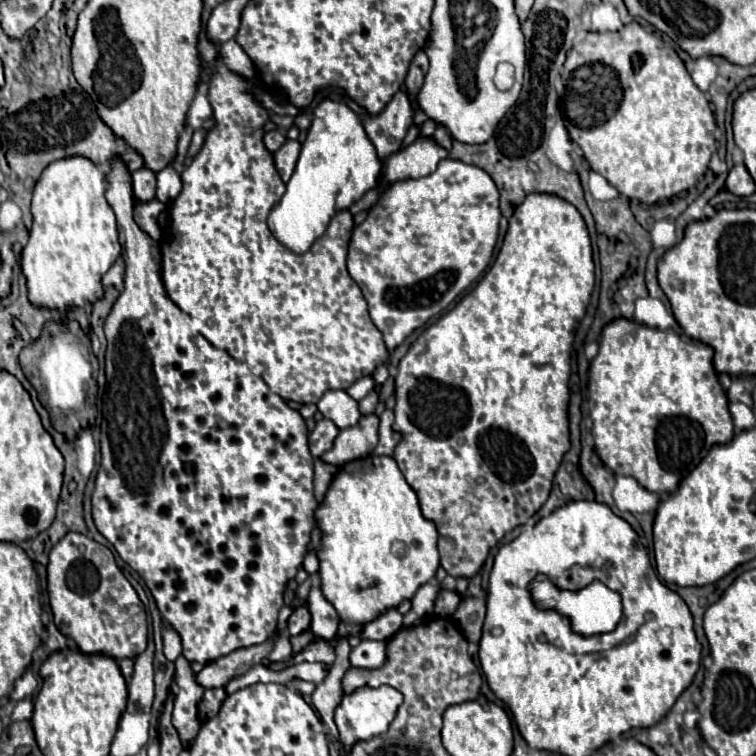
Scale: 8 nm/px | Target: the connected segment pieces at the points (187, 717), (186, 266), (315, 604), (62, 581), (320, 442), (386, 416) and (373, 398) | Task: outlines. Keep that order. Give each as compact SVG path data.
M179 655L175 659L175 667L177 667L175 673L177 673L179 693L175 697L173 725L179 731L183 747L189 749L189 745L193 743L193 739L199 733L199 727L201 727L201 721L199 721L199 715L197 715L197 705L201 701L203 687L197 685L195 673L193 673L189 661L183 655Z
M231 71L227 73L215 73L211 79L209 79L209 91L207 91L207 99L215 111L215 127L209 131L201 151L197 153L197 157L193 159L193 163L183 169L181 173L181 183L183 183L183 189L179 193L179 197L169 205L169 215L171 215L171 225L169 225L169 231L167 235L163 237L161 241L161 255L163 255L163 261L161 261L161 273L163 273L163 283L165 283L165 291L169 295L169 299L187 315L191 315L193 319L199 321L201 325L201 333L203 337L217 349L225 349L233 359L237 359L239 363L247 365L255 375L259 375L271 391L275 391L277 395L281 395L285 401L295 401L295 403L317 403L321 399L321 395L329 389L347 389L349 385L353 385L359 377L365 377L365 375L371 375L371 371L375 371L377 365L385 363L387 361L387 347L383 343L383 337L379 333L379 329L373 325L369 313L367 313L367 301L363 299L361 295L361 289L359 285L349 277L349 271L347 271L347 245L349 245L349 239L351 239L351 233L353 233L353 215L349 211L339 211L327 231L323 233L323 237L319 237L311 249L303 255L295 255L291 253L287 247L283 247L275 237L273 233L269 231L267 227L267 215L269 211L273 209L273 205L277 205L277 201L283 197L285 193L285 183L281 181L275 165L273 165L273 155L265 149L263 145L263 125L267 123L267 117L269 113L259 107L259 103L255 101L253 95L247 93L249 87L255 87L253 81L247 81Z
M313 587L309 597L309 611L311 611L311 631L315 637L323 637L323 639L333 639L337 633L337 625L339 625L339 615L335 611L335 607L323 597L319 587Z
M67 533L49 553L47 591L55 625L65 637L77 643L81 653L107 655L121 661L135 659L145 651L145 607L105 545L99 545L81 533Z
M321 419L315 429L309 433L309 449L313 453L313 457L319 457L323 455L325 451L329 451L333 447L333 441L337 437L339 429L333 421L329 419Z
M385 409L385 411L381 413L379 443L377 443L377 447L375 447L375 455L393 455L393 449L395 449L395 445L399 443L401 435L391 429L391 423L393 423L393 413L391 413L391 409Z
M369 391L369 393L359 401L359 411L361 411L363 415L373 413L373 411L375 411L375 407L377 407L377 403L379 403L377 393L375 393L375 391Z

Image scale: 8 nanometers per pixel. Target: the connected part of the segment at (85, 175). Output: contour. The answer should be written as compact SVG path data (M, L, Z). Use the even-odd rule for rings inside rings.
M69 157L51 163L41 179L35 185L31 213L33 227L29 233L29 241L21 251L21 271L27 279L27 297L33 305L57 311L73 311L85 307L87 303L95 303L103 297L101 277L109 271L115 259L121 255L121 245L117 241L117 223L115 213L105 201L105 169L97 167L85 157Z

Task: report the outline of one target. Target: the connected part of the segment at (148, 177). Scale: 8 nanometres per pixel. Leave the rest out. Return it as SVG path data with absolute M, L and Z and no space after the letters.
M139 169L133 173L133 193L139 201L151 201L155 199L157 191L157 179L151 169Z

